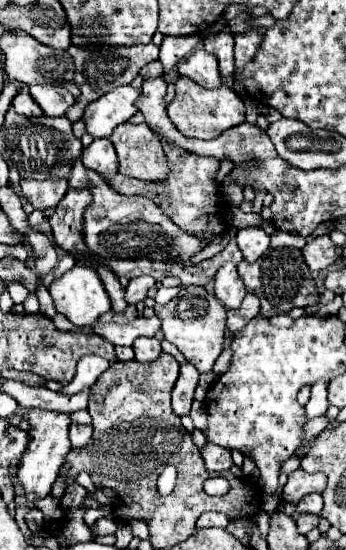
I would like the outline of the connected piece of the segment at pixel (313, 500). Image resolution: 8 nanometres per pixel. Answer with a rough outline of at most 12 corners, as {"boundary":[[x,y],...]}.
{"boundary":[[309,494],[297,504],[297,512],[321,514],[321,494]]}

